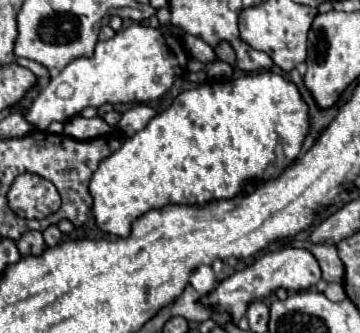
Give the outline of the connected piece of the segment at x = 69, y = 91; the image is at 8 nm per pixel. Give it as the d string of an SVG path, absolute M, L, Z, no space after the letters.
M129 25L115 33L107 41L99 41L91 57L79 57L67 63L49 85L39 91L29 111L27 123L45 131L51 123L65 123L73 115L79 115L85 107L101 107L105 103L149 103L161 97L175 79L185 75L189 53L183 41L165 29L153 29L145 25Z

